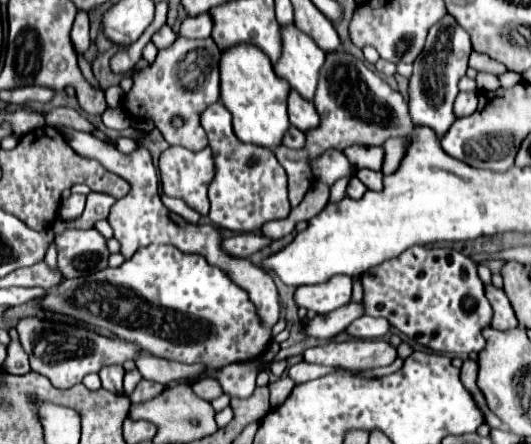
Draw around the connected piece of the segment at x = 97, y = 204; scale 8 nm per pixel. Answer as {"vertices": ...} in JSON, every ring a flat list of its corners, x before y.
{"vertices":[[89,193,83,215,77,217,75,221,55,221,53,231,55,233,63,233,65,229,91,229,95,221,105,219,109,215,109,209,111,209,113,203,115,203,115,199,109,197,109,195]]}

